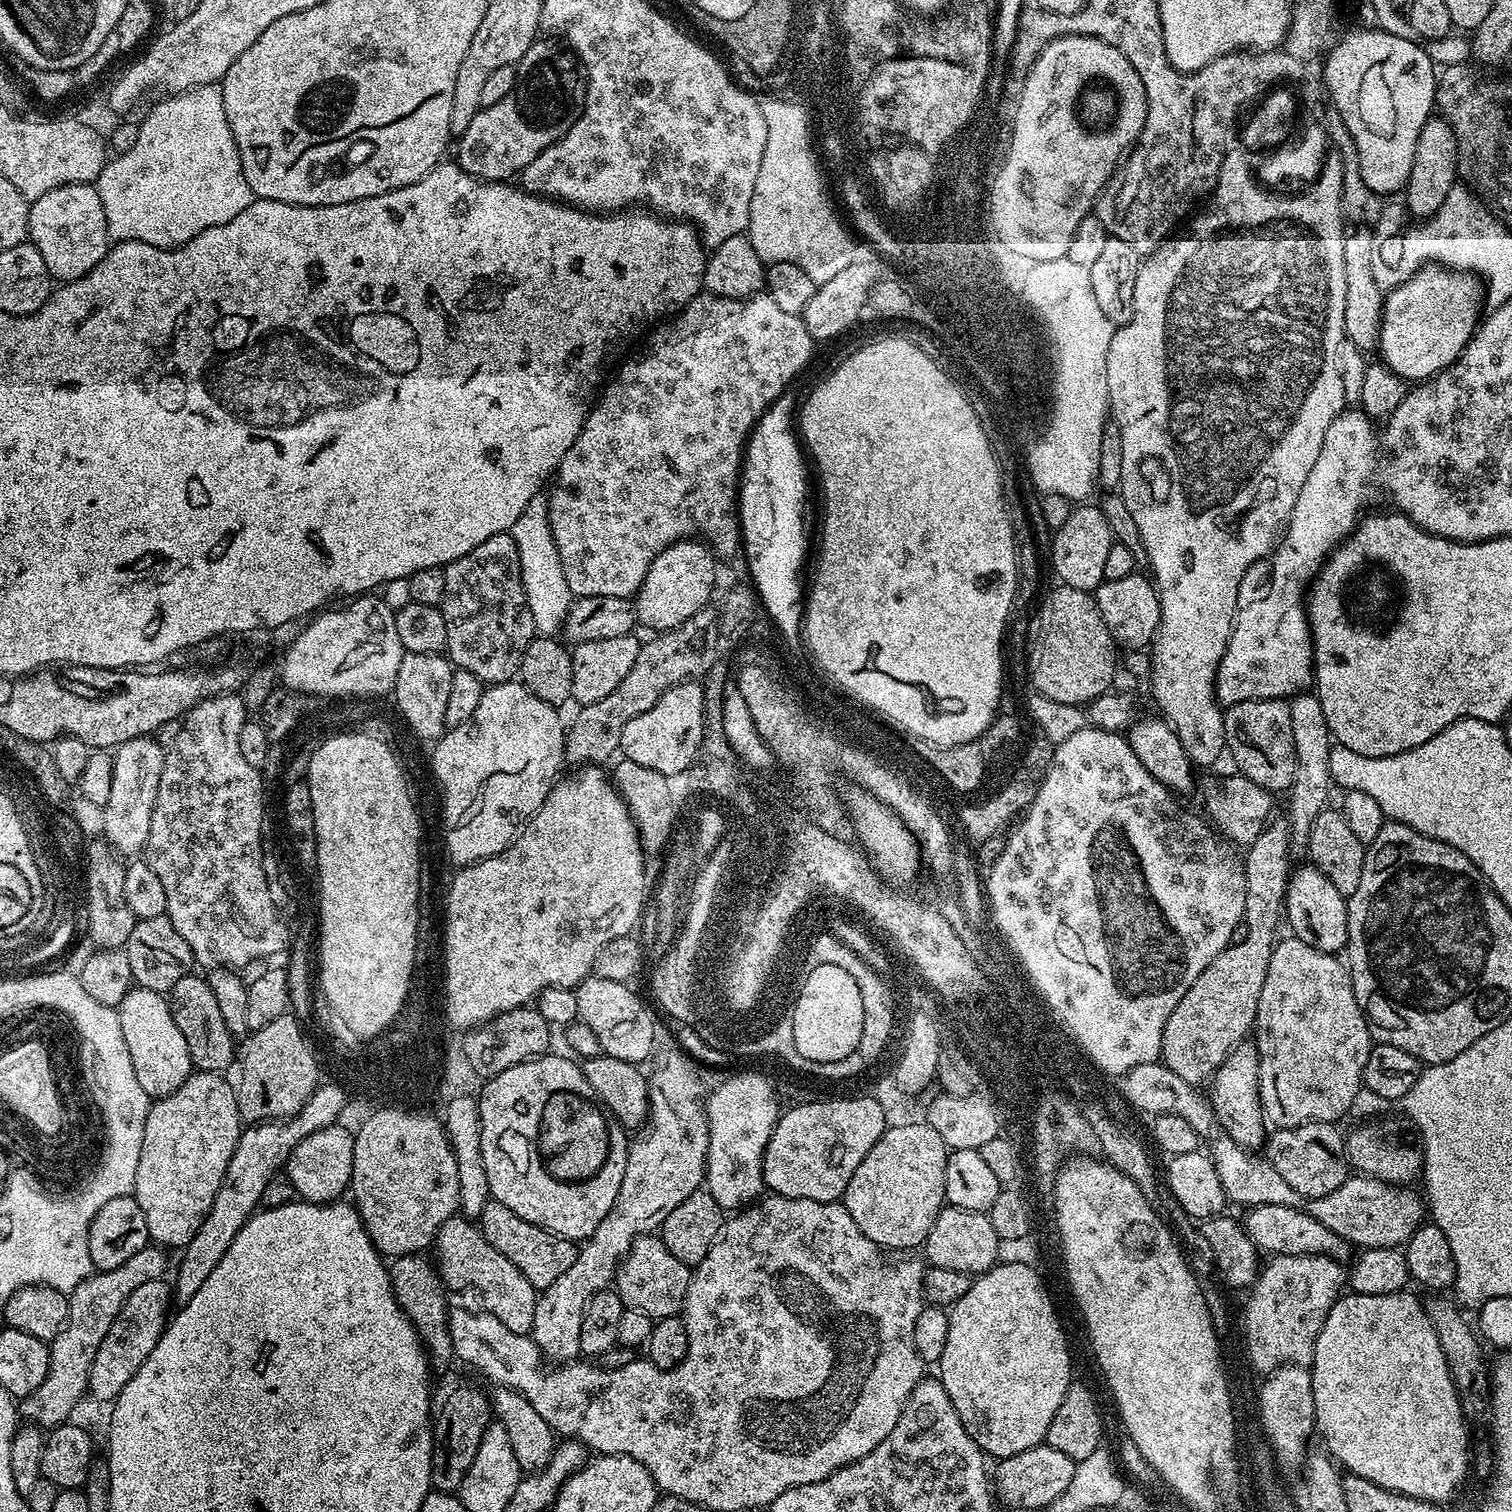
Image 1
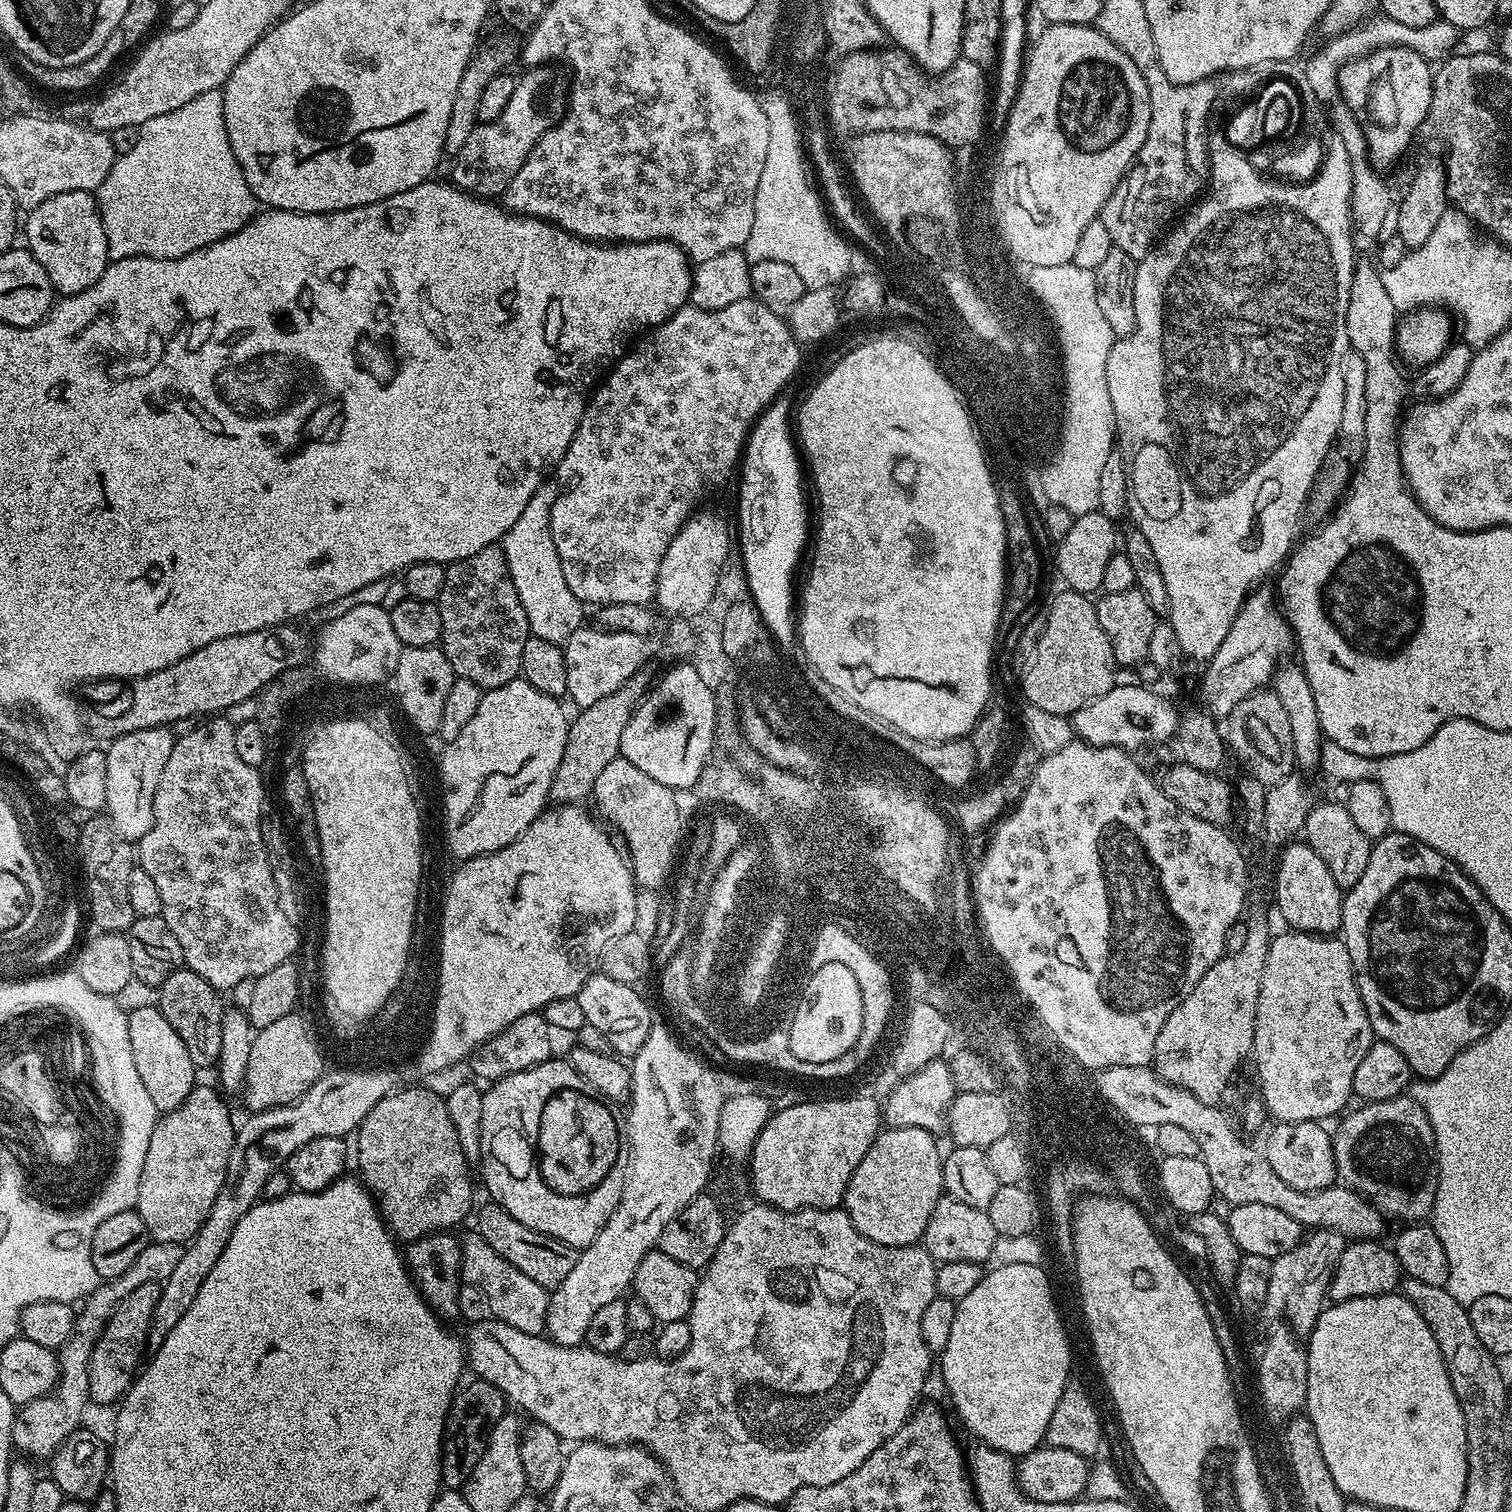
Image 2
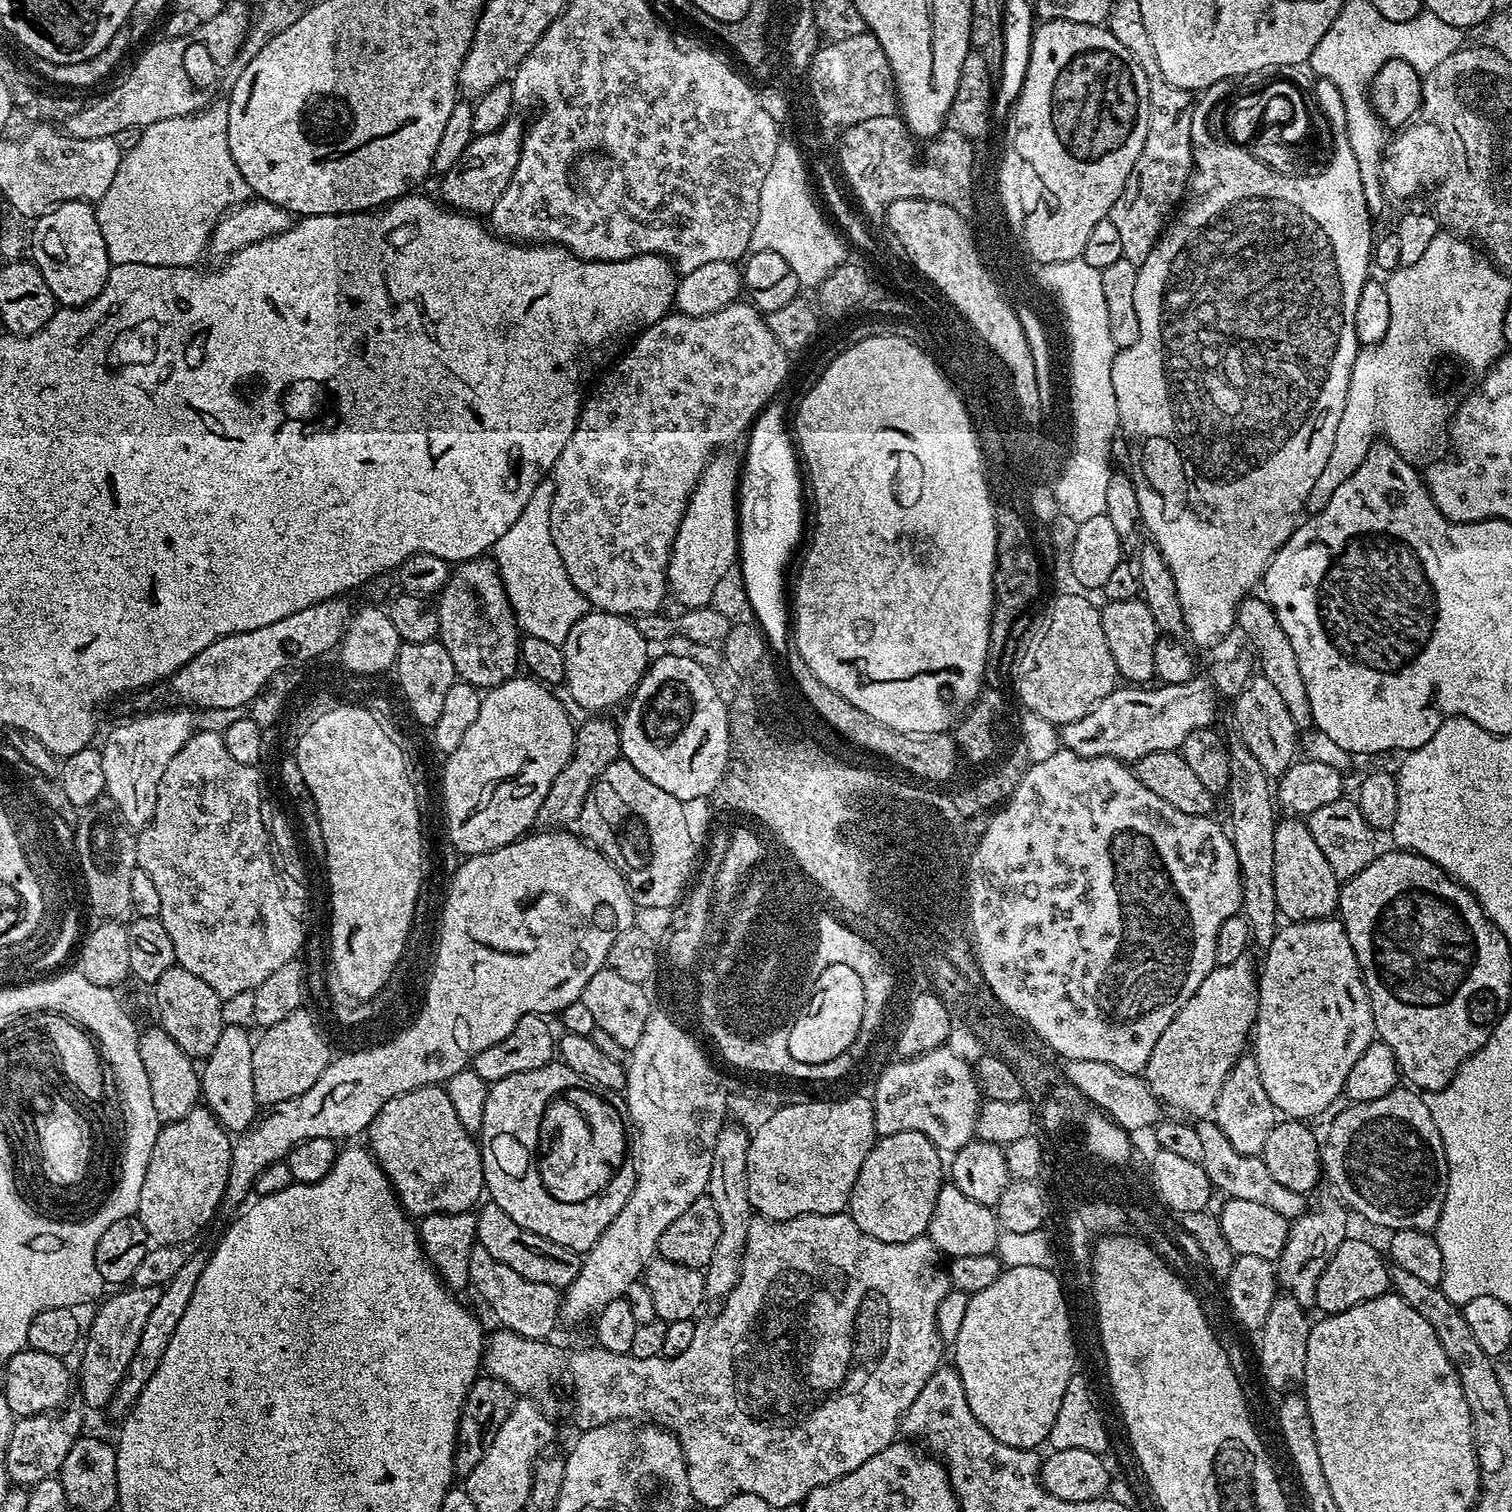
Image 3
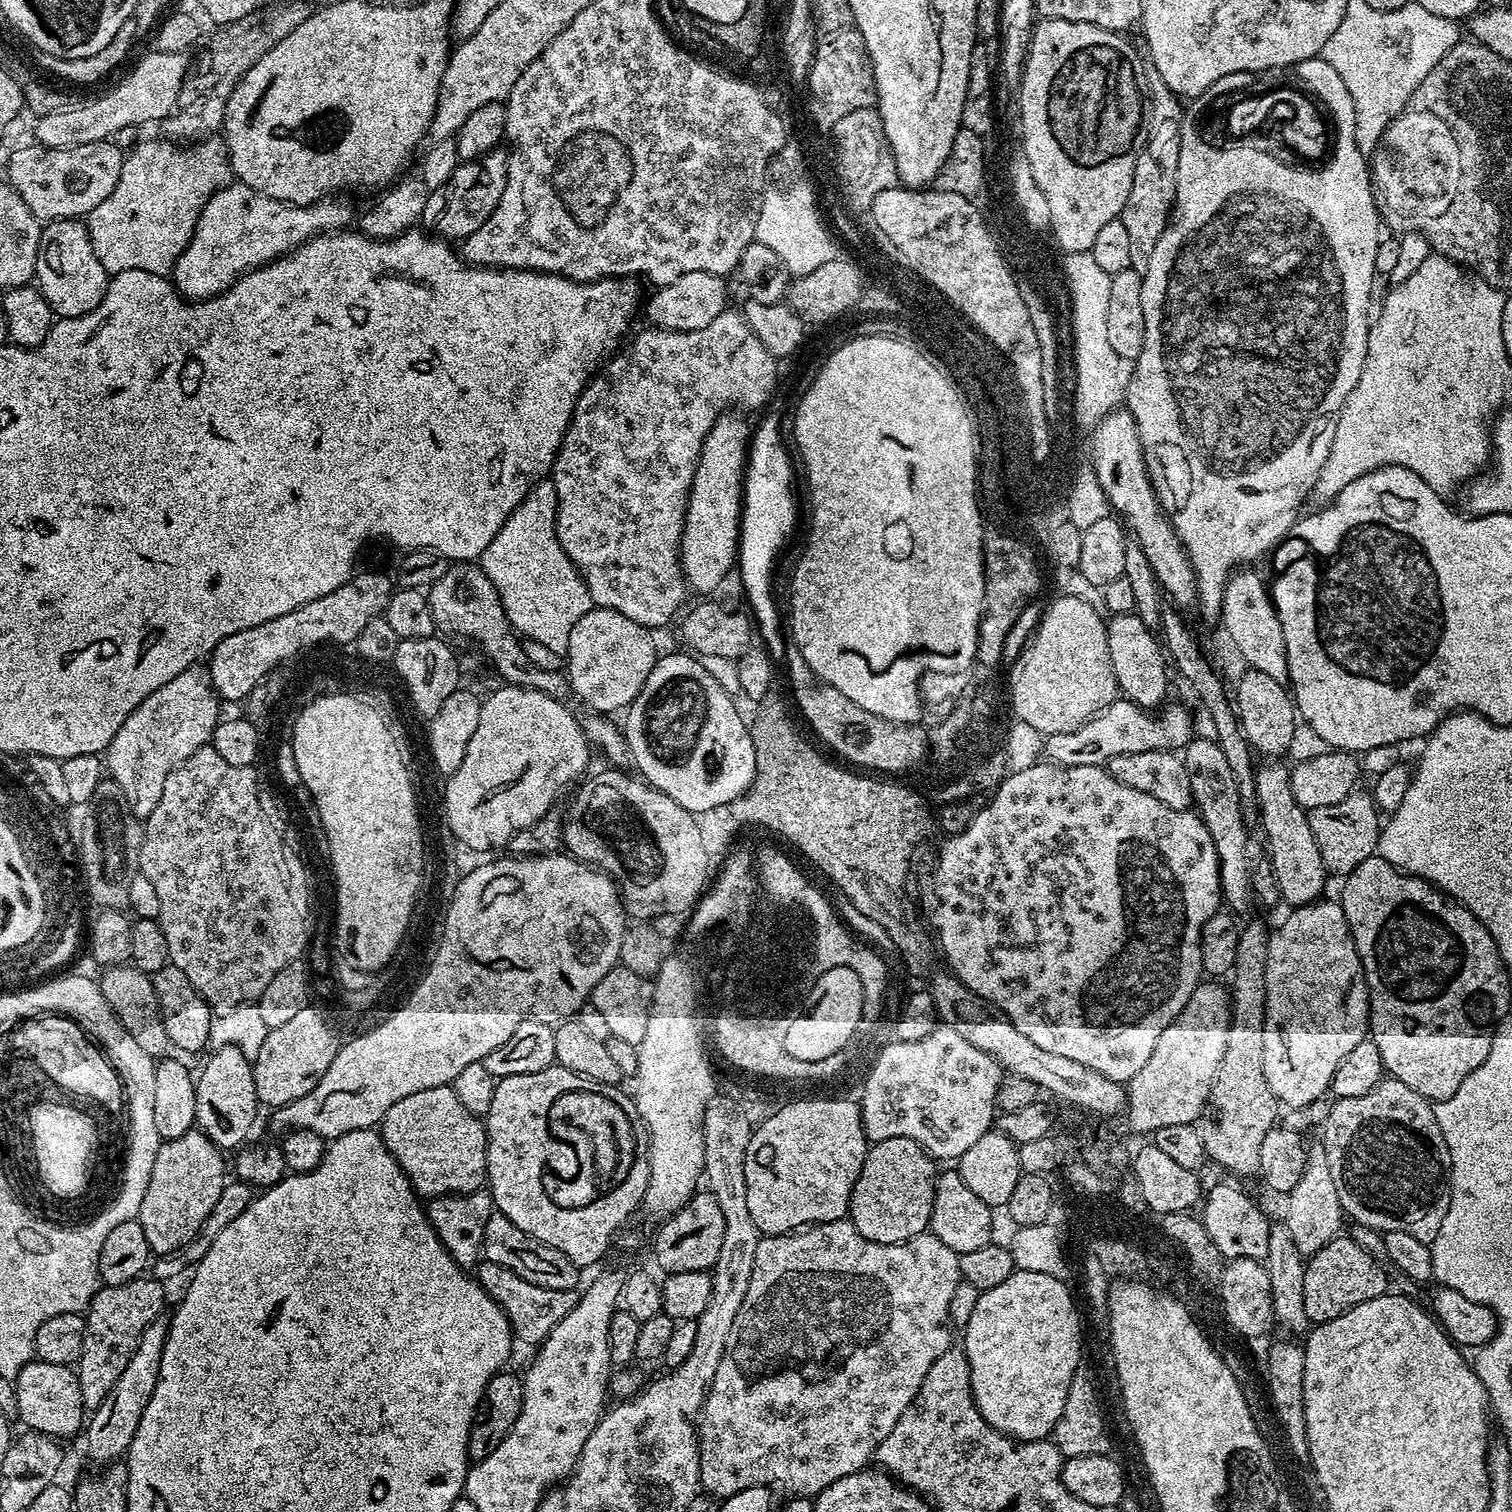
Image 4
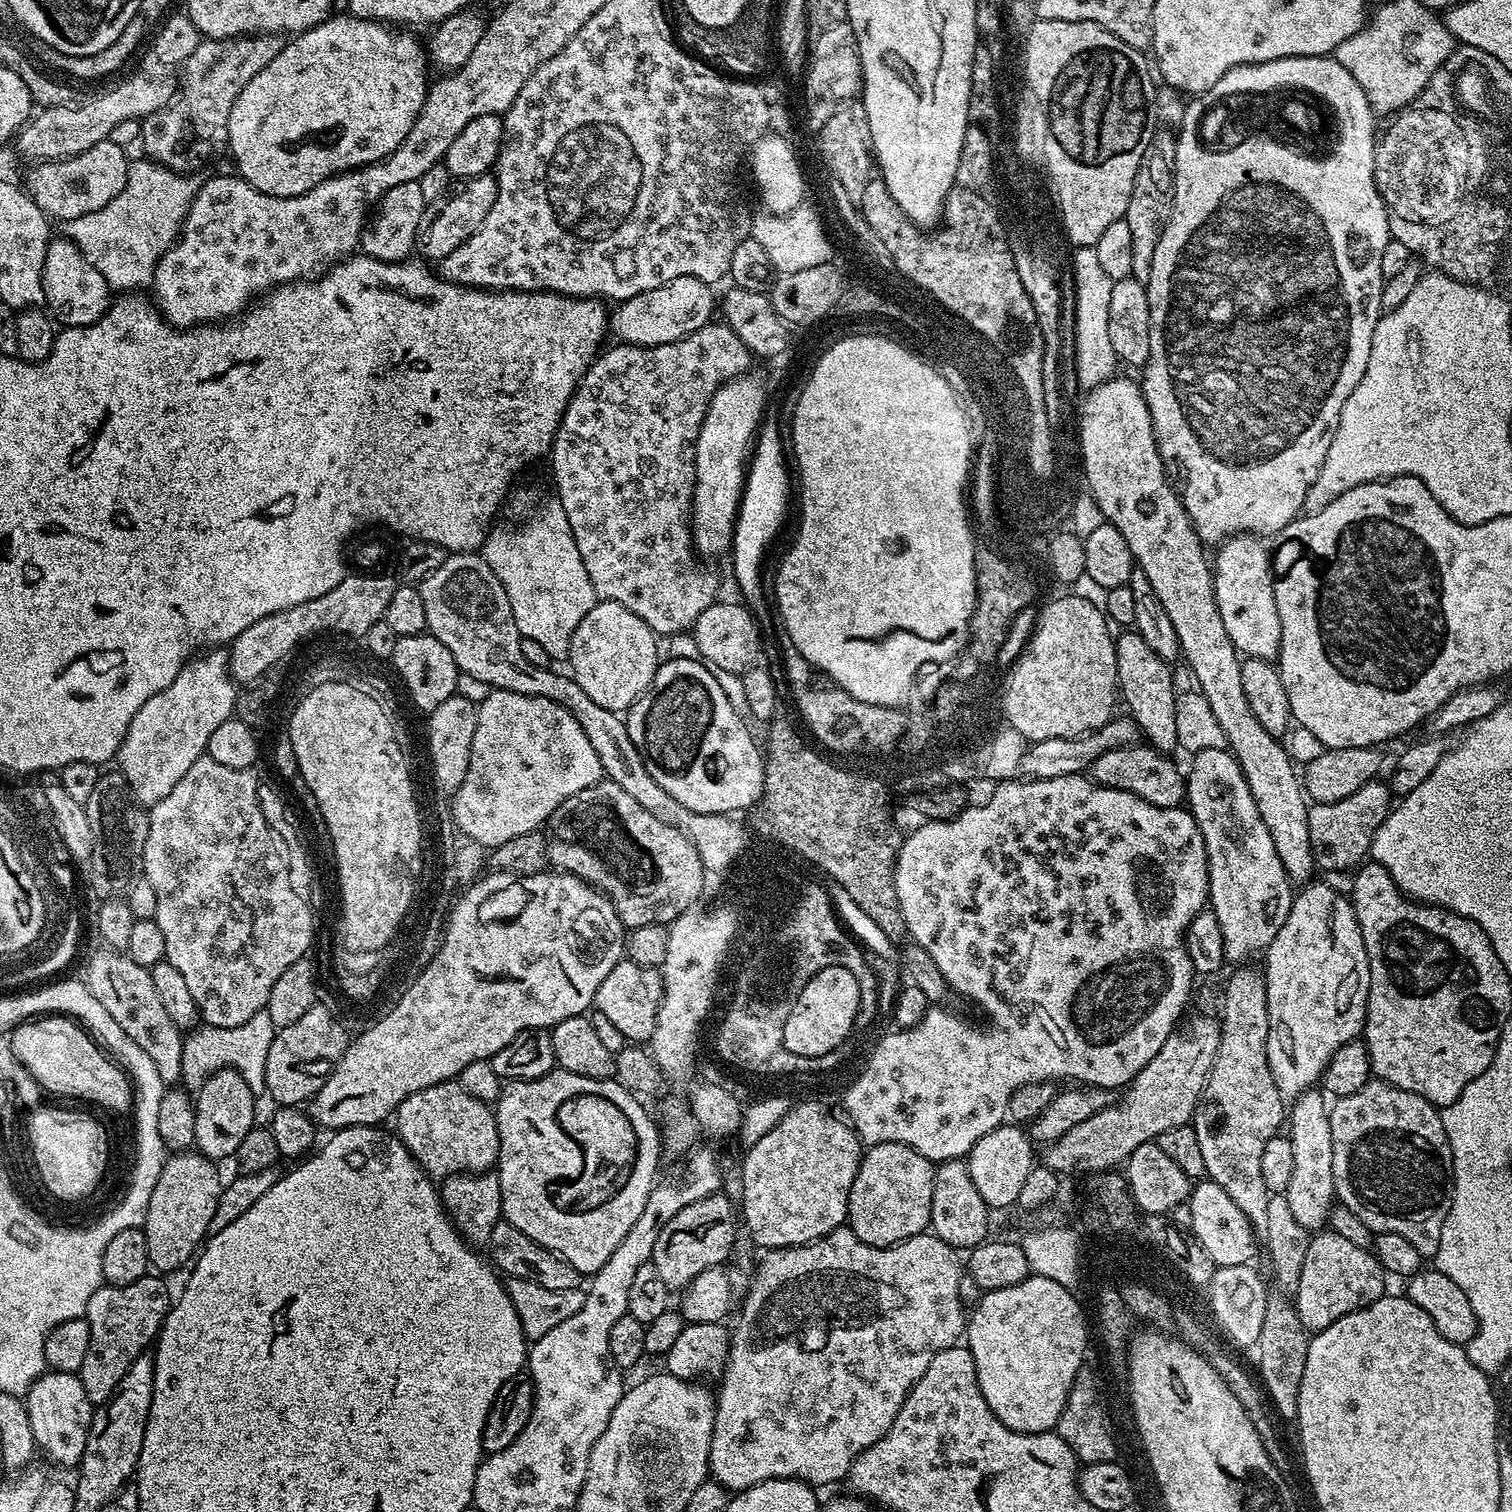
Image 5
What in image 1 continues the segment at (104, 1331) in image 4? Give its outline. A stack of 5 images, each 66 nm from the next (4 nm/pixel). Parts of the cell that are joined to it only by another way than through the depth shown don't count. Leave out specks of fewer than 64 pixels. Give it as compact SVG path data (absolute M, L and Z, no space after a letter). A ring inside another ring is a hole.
M164 1280L145 1282L138 1286L138 1290L134 1290L134 1294L130 1294L130 1298L126 1298L118 1318L114 1318L110 1330L106 1330L106 1336L90 1366L87 1391L94 1399L105 1402L116 1400L118 1394L122 1394L126 1382L138 1374L138 1366L150 1358L150 1350L158 1346L158 1338L164 1333L164 1325L170 1319L170 1288L166 1285Z

